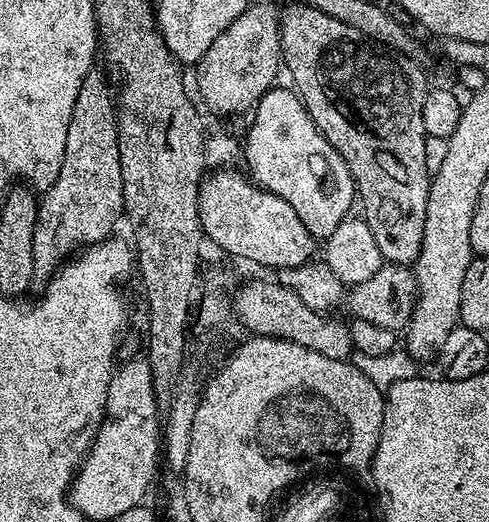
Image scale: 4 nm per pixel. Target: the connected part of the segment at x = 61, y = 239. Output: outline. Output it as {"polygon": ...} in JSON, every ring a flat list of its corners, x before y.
{"polygon":[[92,68,85,76,77,104,73,104,61,172,53,188,42,195,39,204,37,228,33,228,33,276,36,283,50,282,72,256,88,246,106,242,116,233,115,225,123,217,117,102,104,71]]}

